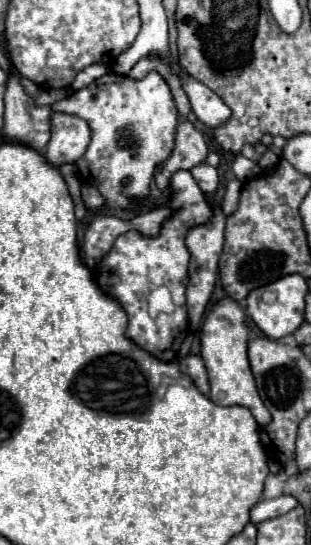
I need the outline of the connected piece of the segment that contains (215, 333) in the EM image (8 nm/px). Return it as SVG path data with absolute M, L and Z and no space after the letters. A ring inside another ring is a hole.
M230 298L220 300L208 314L206 322L202 324L202 332L200 332L200 340L202 340L202 358L208 370L208 378L210 378L210 400L218 406L244 406L252 412L252 416L256 418L256 422L260 426L270 422L270 412L266 410L266 406L262 404L260 396L252 372L250 372L250 364L248 364L248 330L244 324L246 316L244 310L238 306L238 302L232 302Z

